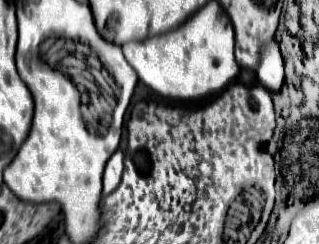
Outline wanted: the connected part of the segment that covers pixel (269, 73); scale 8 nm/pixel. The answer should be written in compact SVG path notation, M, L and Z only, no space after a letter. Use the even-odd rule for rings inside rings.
M275 41L271 45L267 45L261 53L257 77L259 77L261 85L265 89L269 89L271 93L281 91L281 87L285 83L285 75L283 75L283 59L281 59L281 53L279 53L279 45Z

